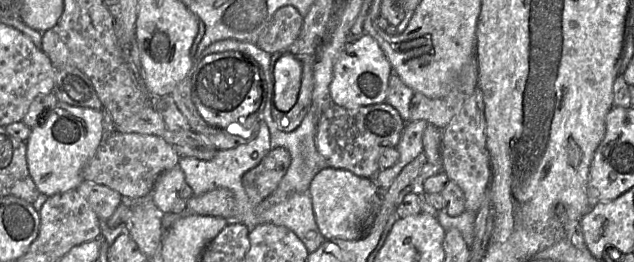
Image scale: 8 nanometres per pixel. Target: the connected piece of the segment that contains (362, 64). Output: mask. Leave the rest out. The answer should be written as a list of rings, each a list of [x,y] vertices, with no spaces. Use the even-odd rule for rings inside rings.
[[[368,34],[347,43],[333,67],[329,87],[332,103],[343,107],[369,106],[386,102],[392,66],[378,42]]]

